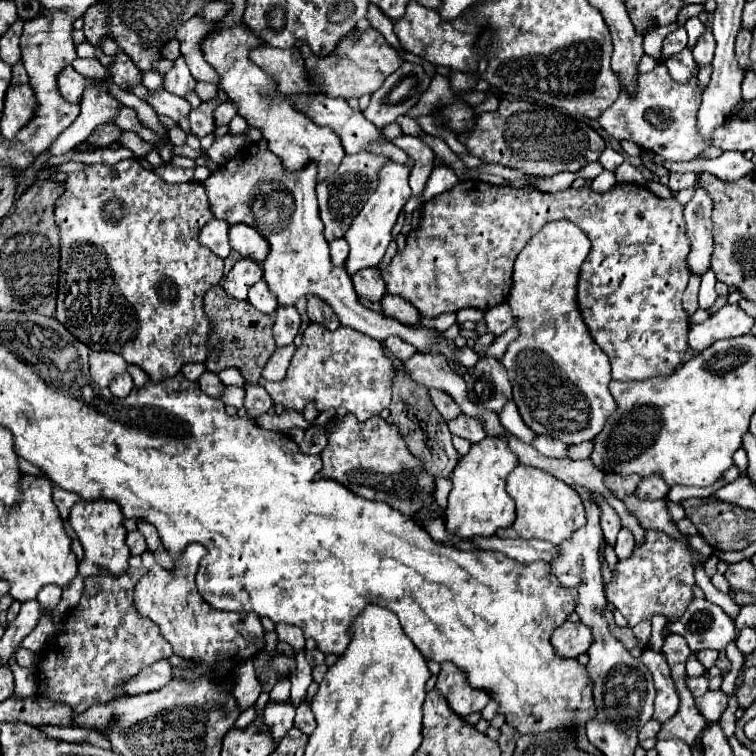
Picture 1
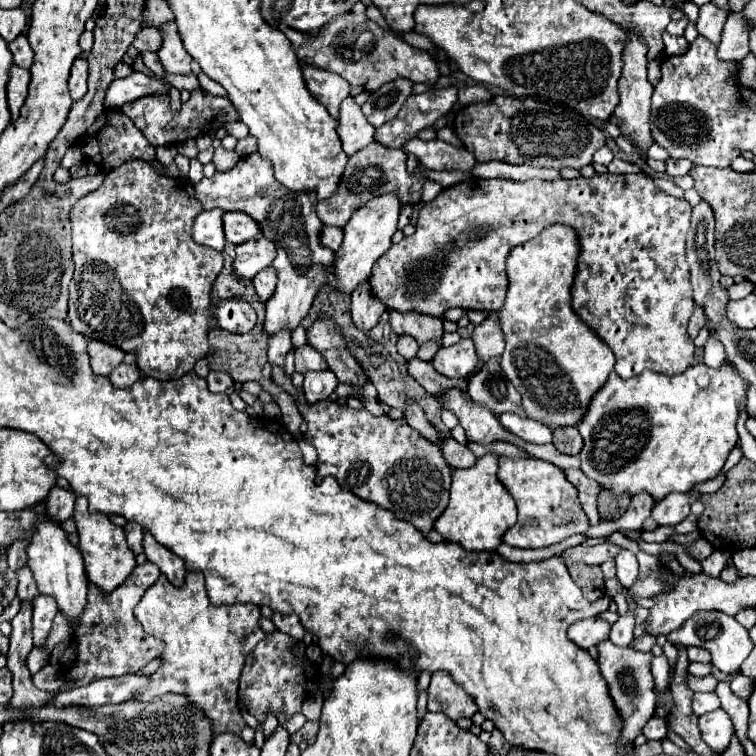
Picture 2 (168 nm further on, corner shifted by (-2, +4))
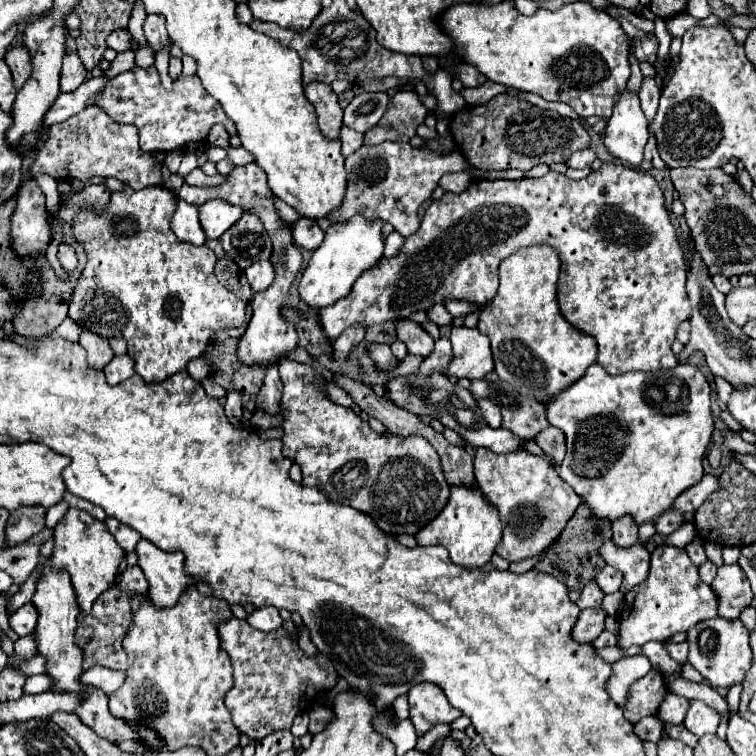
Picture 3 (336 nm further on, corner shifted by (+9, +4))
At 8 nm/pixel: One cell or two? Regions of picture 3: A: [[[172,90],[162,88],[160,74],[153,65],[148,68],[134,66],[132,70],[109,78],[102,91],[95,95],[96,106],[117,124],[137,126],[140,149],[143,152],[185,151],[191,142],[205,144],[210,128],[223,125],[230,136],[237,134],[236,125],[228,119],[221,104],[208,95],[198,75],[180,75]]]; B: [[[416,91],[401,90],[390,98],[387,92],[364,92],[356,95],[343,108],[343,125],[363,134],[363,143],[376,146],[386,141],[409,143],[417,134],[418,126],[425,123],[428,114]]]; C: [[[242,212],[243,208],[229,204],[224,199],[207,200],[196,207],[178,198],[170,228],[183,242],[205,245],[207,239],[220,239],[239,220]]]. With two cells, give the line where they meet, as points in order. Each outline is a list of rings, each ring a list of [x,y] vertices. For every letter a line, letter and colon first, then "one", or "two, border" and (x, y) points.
A: one
B: two, border (391, 98), (381, 118), (363, 135)
C: two, border (197, 207), (199, 223), (207, 238)

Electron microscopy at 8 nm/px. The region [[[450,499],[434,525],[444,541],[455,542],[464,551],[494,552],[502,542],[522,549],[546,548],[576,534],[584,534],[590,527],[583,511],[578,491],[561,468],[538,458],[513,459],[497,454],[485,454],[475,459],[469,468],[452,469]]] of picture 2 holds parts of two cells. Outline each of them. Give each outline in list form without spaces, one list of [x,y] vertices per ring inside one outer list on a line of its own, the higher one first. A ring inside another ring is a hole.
[[[485,454],[469,468],[452,469],[449,503],[434,525],[444,541],[460,544],[464,551],[494,552],[505,532],[517,523],[515,499],[497,478],[499,458],[497,454]]]
[[[499,458],[497,478],[515,499],[517,523],[503,535],[502,542],[522,549],[546,548],[576,534],[584,534],[590,527],[583,511],[578,491],[561,468],[538,458]]]

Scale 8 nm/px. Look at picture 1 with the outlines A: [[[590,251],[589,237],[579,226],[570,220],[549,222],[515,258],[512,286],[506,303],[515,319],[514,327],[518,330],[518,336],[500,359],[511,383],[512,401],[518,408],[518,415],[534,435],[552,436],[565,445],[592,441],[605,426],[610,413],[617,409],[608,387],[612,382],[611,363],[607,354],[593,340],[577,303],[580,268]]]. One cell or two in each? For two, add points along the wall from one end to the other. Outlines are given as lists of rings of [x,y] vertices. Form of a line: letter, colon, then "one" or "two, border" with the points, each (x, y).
A: one

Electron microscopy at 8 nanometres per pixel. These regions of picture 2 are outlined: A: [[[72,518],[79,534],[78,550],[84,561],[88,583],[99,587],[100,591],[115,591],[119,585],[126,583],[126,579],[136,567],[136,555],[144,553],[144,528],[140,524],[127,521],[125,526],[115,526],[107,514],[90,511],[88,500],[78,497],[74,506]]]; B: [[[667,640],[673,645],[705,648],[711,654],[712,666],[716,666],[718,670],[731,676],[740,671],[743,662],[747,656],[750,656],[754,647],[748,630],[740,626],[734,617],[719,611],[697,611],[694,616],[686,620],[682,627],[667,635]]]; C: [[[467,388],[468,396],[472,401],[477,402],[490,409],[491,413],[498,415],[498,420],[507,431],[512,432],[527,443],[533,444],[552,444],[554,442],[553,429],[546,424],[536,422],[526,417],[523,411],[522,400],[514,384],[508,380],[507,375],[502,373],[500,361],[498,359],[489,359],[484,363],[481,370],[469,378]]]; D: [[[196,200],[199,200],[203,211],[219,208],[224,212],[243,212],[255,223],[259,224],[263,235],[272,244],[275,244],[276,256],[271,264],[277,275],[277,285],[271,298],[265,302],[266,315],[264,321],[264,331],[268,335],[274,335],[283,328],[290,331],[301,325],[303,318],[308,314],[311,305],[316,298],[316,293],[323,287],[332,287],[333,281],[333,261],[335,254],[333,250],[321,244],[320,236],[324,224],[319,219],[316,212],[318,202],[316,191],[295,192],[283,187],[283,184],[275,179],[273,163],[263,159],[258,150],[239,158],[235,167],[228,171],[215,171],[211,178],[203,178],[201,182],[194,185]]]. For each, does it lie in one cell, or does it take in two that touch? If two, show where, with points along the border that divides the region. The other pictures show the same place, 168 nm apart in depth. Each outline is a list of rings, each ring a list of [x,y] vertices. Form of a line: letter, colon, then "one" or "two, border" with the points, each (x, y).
A: two, border (123, 528), (126, 544), (135, 555)
B: one
C: two, border (498, 415), (504, 412), (511, 412), (525, 417)
D: one

